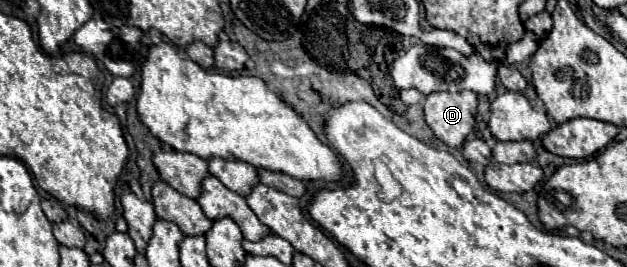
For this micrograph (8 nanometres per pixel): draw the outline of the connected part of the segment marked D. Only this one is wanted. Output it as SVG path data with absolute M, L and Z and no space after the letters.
M430 93L424 101L424 117L434 135L448 147L462 147L466 135L474 129L476 93Z

